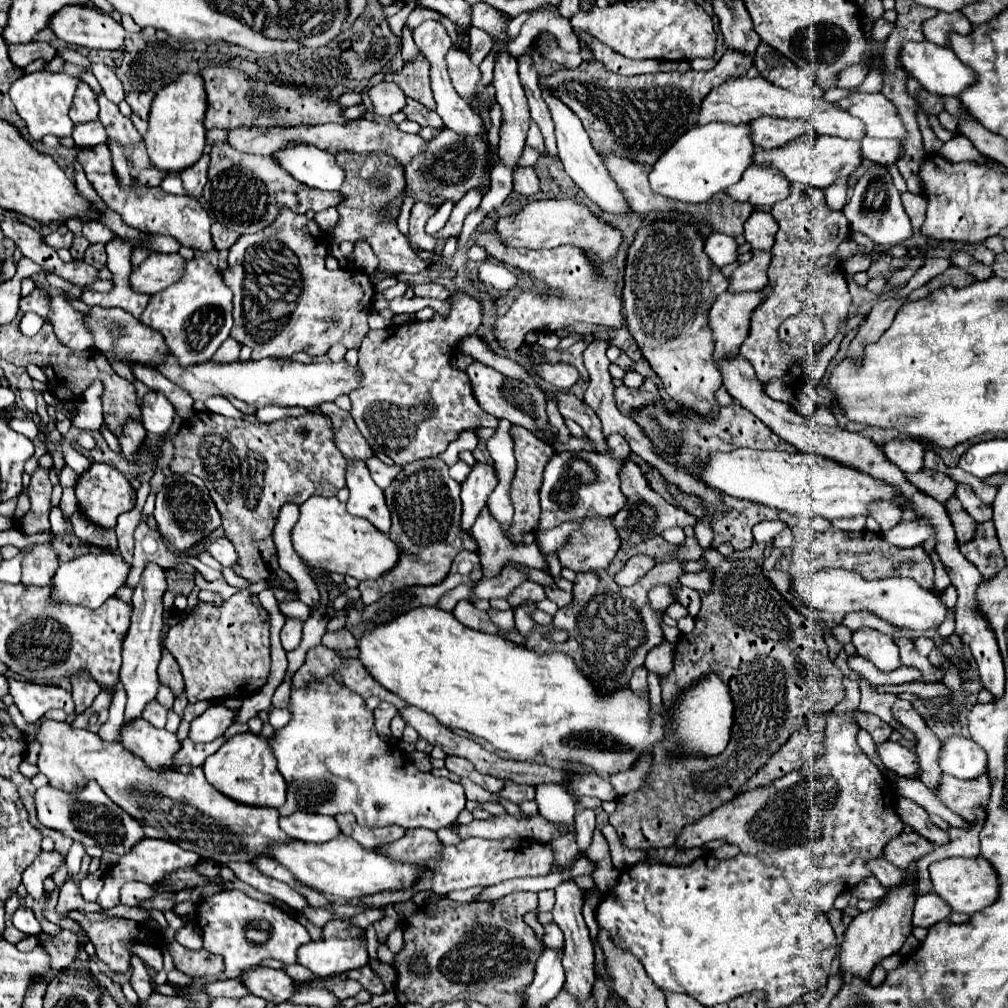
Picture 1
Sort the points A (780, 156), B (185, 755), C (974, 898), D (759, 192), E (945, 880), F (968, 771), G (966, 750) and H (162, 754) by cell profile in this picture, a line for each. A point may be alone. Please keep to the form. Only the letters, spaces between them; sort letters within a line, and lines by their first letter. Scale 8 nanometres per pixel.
A
B
C E
D
F G
H

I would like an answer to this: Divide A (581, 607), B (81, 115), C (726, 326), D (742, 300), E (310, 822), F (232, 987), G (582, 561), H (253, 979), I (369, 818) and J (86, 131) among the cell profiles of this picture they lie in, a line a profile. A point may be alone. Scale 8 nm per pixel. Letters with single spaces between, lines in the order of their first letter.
A
B
C D
E
F
G
H
I
J

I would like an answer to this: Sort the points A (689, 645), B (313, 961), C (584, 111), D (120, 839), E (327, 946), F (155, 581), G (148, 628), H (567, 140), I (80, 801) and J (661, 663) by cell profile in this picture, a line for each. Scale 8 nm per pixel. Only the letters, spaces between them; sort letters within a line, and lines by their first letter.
A
B E
C
D I
F G
H
J

